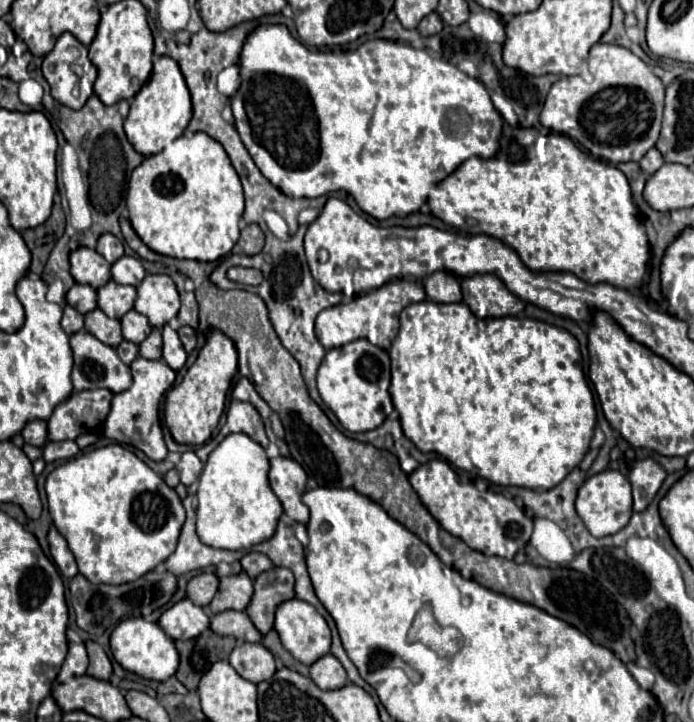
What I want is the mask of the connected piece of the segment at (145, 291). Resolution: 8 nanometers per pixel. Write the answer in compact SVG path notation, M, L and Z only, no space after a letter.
M145 275L137 285L135 309L143 313L151 327L163 327L179 311L179 293L169 275Z

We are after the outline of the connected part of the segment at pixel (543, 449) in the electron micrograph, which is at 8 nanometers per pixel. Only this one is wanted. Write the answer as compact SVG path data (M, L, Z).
M419 301L411 303L401 311L401 327L397 337L389 349L391 355L391 387L389 395L393 399L395 409L399 411L399 421L407 439L415 443L415 447L423 453L437 453L447 459L451 465L465 469L473 475L479 475L497 485L515 485L527 489L551 489L563 481L563 477L579 465L583 455L589 449L593 427L595 427L595 401L593 393L587 385L587 379L581 369L581 353L577 339L555 325L529 319L525 315L519 317L501 317L501 319L477 319L465 303L435 303L435 301Z

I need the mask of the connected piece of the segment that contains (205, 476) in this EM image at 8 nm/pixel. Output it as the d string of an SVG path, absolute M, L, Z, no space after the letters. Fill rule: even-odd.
M245 433L227 435L209 453L197 489L197 533L205 545L215 545L217 549L245 549L267 541L267 537L275 533L283 507L269 487L267 471L269 459L265 449Z

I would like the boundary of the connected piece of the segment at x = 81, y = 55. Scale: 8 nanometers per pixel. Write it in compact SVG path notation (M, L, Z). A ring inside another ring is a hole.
M63 33L53 51L45 55L43 59L43 75L51 87L53 99L57 99L61 105L67 105L71 109L81 109L89 97L89 93L75 95L75 87L79 83L79 75L73 71L71 65L85 67L85 75L91 77L91 83L95 79L95 69L88 58L88 48L79 43L71 33Z

